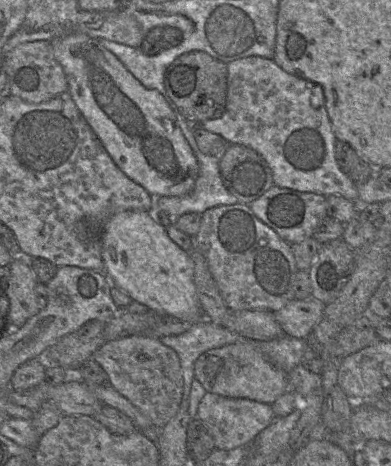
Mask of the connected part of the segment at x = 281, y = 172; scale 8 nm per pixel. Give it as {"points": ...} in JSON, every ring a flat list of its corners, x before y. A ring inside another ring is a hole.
{"points":[[250,56,227,64,228,87,224,114,204,124,204,129,223,137,229,144,243,145,256,151,271,169,274,185,300,192,339,195,358,201,356,184,341,171,335,158,336,137,332,131,321,85,291,75,273,59]]}

